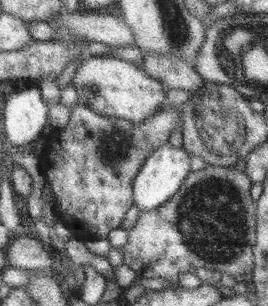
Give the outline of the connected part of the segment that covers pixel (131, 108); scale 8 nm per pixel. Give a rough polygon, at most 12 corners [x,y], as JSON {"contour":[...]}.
{"contour":[[89,55],[77,104],[143,122],[171,104],[159,79]]}

